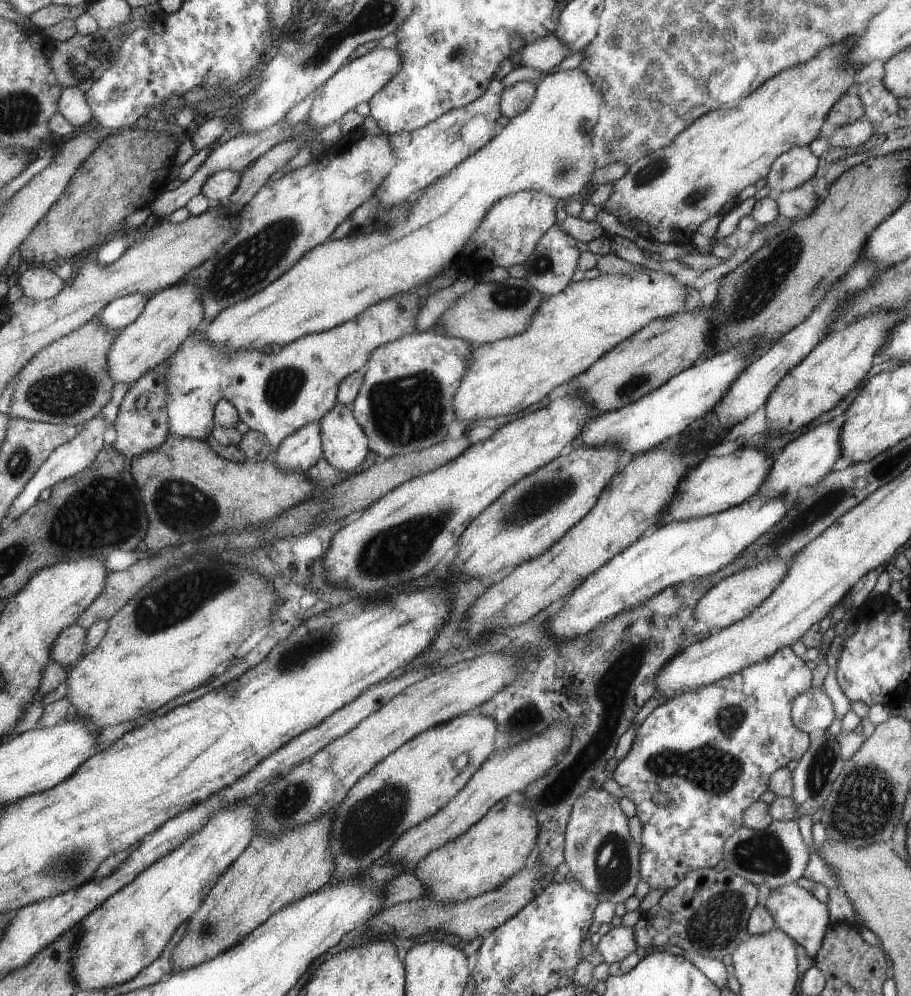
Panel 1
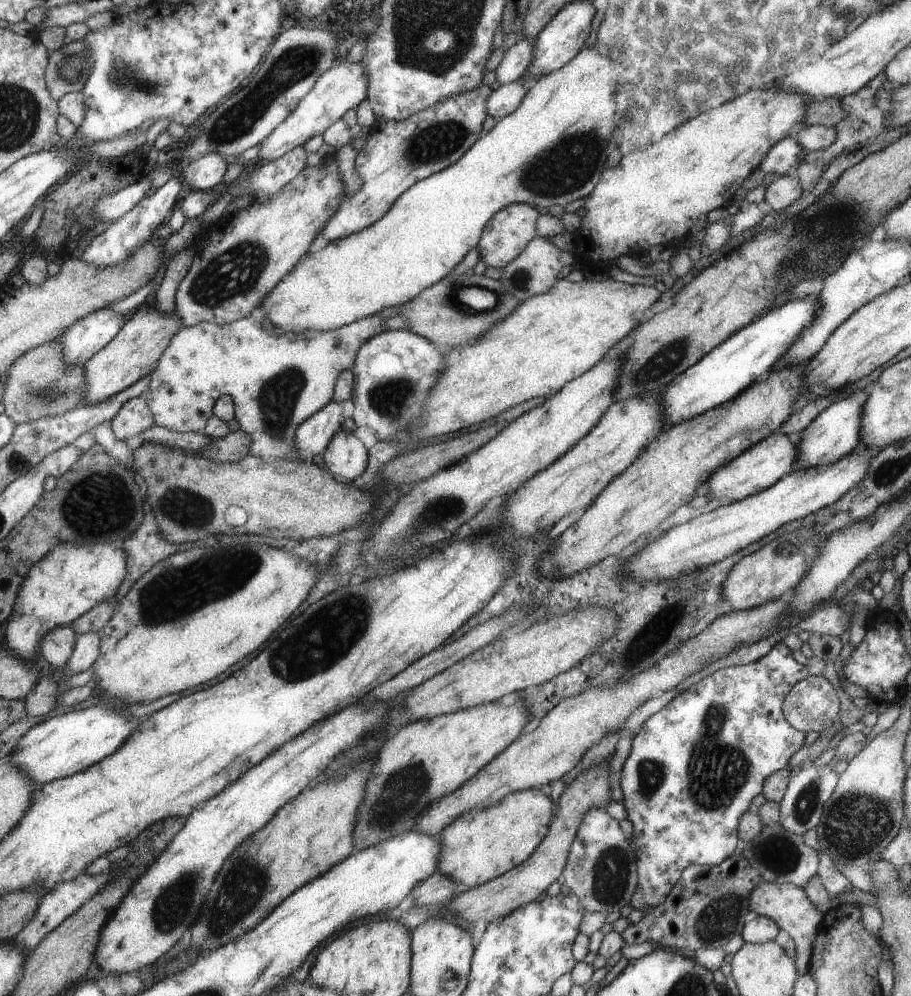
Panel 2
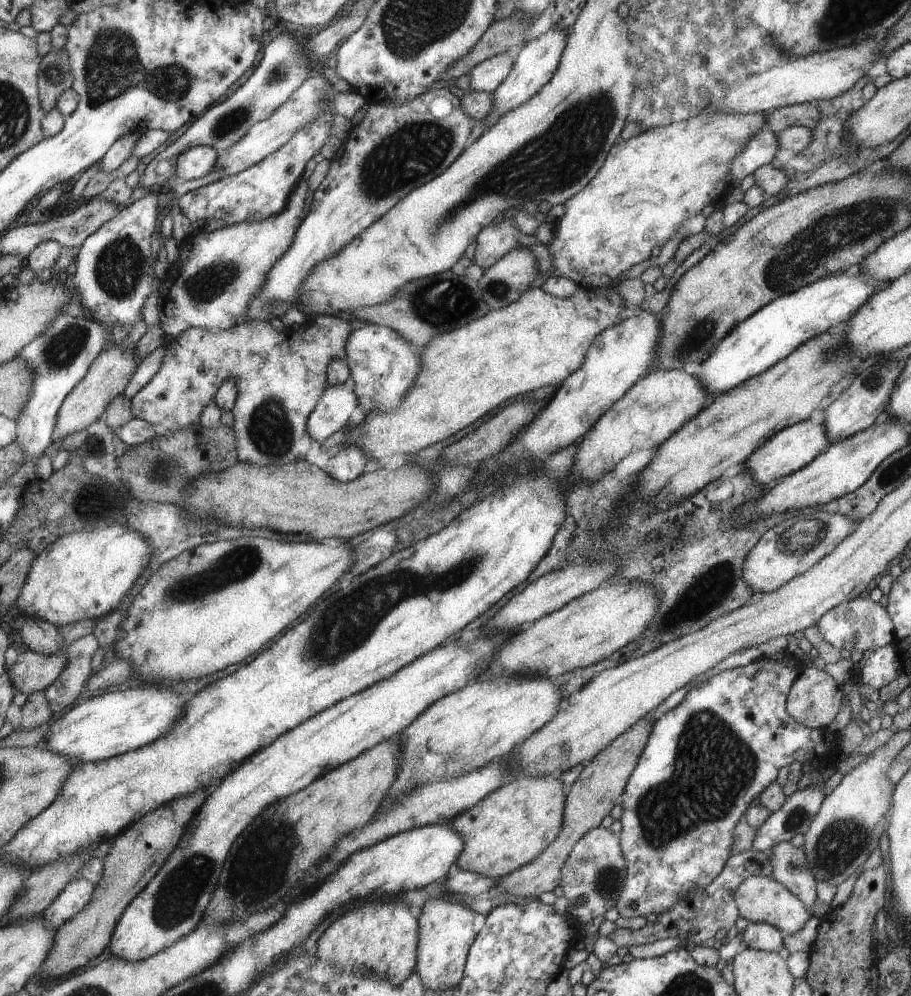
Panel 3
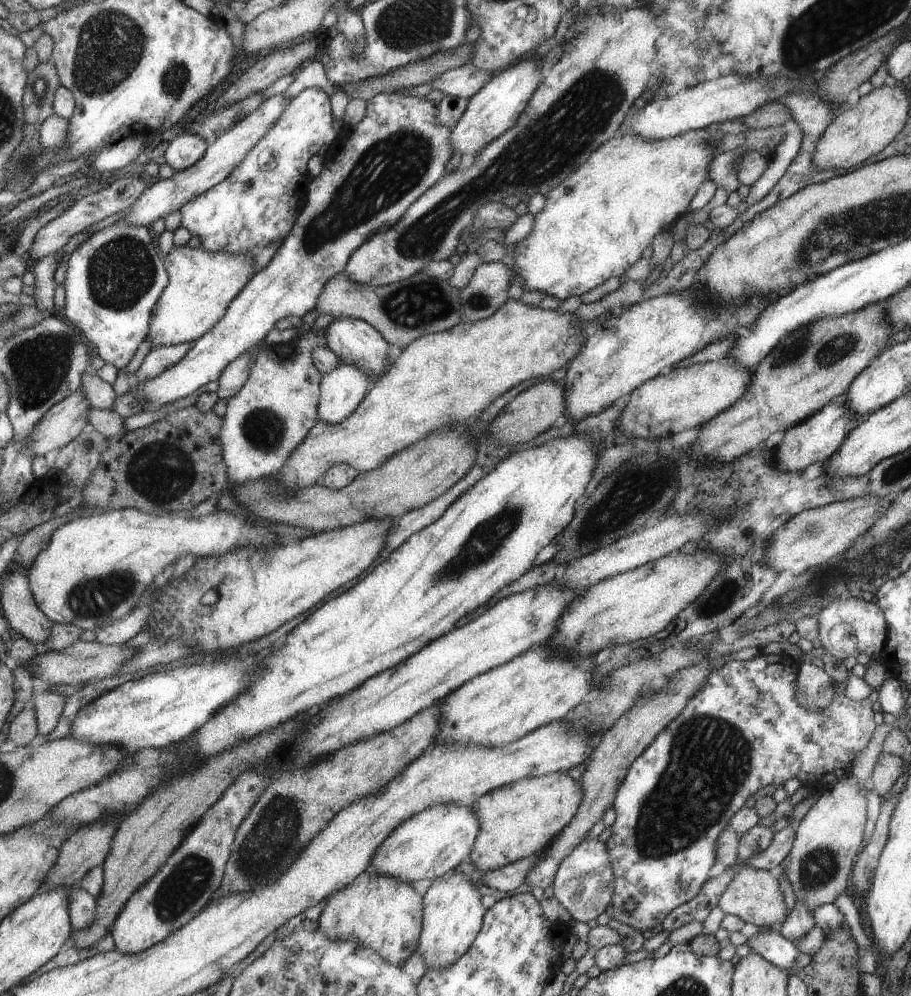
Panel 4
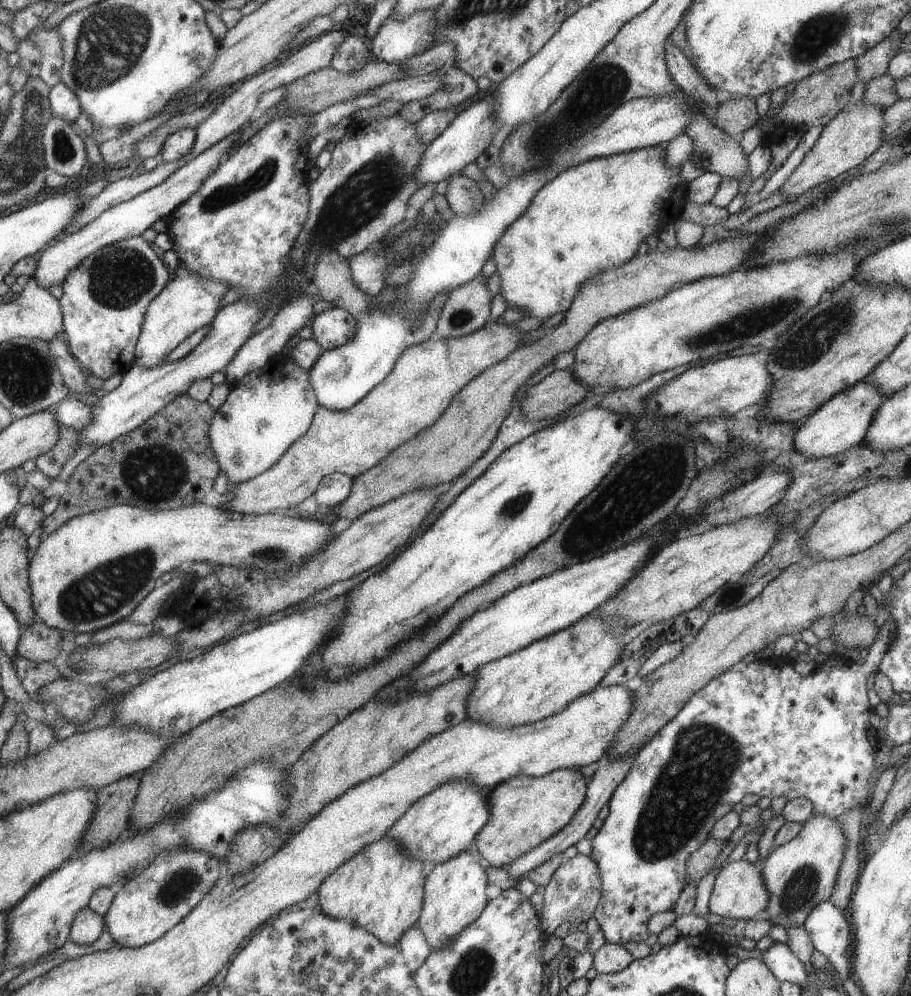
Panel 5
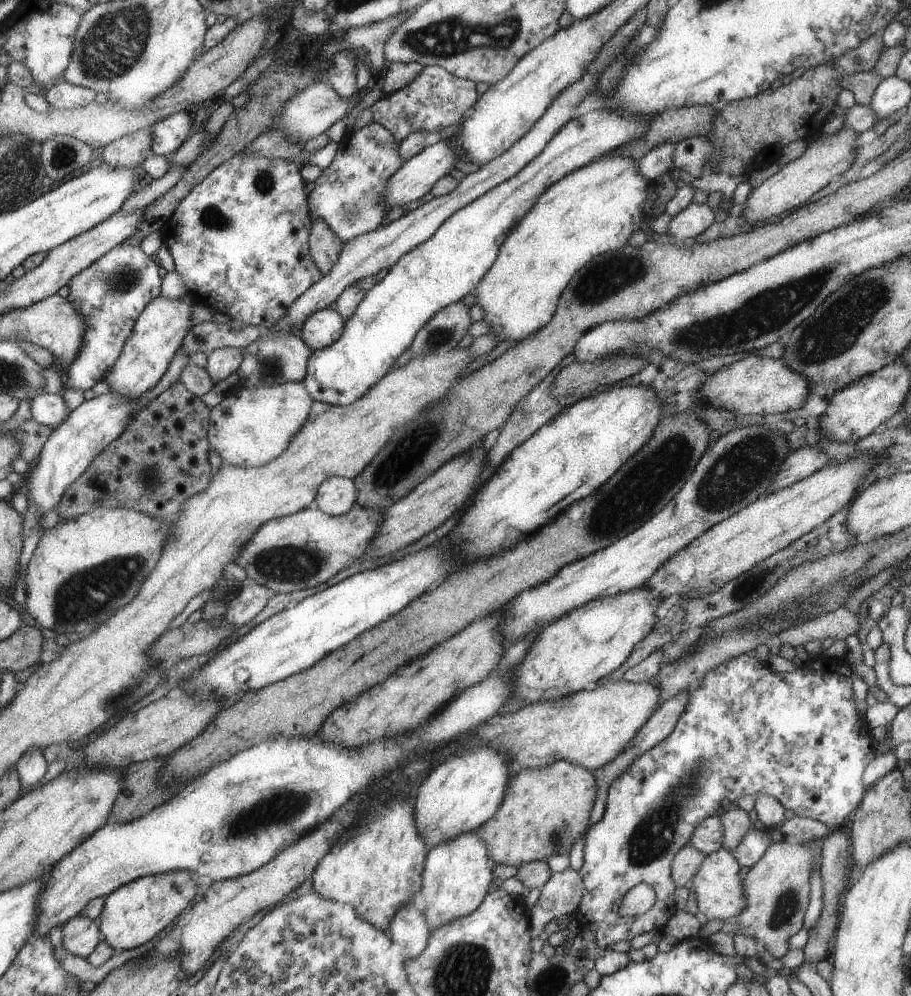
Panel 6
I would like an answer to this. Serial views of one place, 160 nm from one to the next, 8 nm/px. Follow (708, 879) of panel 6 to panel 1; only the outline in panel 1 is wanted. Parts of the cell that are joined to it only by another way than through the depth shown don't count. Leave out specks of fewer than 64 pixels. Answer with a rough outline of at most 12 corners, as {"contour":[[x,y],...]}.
{"contour":[[790,881],[763,906],[813,961],[830,909]]}

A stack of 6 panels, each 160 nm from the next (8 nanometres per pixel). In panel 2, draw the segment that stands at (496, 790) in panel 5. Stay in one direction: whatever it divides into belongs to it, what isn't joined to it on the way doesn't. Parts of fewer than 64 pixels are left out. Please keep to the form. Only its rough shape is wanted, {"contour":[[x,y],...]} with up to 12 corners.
{"contour":[[542,787],[465,810],[437,873],[468,889],[522,864],[555,804]]}

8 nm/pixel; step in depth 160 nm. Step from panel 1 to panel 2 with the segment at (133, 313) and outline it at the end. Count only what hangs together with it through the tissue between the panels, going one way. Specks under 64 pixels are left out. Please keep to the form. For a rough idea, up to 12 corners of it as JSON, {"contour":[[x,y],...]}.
{"contour":[[105,308],[55,340],[63,362],[85,367],[121,332],[124,313]]}

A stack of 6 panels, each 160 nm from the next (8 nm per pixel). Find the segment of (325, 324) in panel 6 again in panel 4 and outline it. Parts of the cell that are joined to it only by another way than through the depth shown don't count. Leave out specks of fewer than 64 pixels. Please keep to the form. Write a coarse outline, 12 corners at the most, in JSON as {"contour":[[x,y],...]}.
{"contour":[[332,318],[325,346],[373,378],[391,366],[387,342],[373,326]]}

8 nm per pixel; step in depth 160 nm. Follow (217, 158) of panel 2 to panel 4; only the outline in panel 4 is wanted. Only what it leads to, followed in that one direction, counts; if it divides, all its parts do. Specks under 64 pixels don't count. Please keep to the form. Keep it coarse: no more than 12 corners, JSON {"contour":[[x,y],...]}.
{"contour":[[186,130],[171,140],[164,158],[175,171],[203,157],[208,143]]}

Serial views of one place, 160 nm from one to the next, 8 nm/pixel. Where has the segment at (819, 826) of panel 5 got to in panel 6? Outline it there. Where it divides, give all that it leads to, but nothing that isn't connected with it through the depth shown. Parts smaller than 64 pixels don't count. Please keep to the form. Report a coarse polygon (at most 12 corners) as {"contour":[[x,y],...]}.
{"contour":[[821,842],[771,843],[742,880],[737,930],[775,958],[803,928]]}

